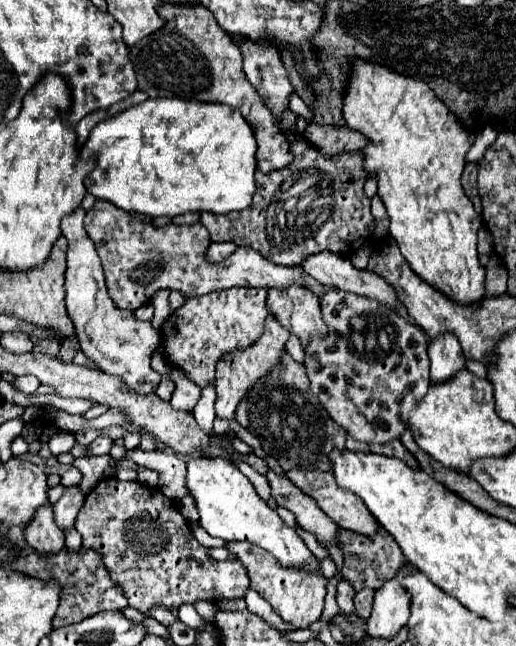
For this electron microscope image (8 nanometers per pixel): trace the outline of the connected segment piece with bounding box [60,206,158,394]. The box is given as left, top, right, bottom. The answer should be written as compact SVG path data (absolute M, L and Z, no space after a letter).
M78 206L64 222L60 224L62 236L68 240L66 252L66 308L68 316L74 322L76 336L80 340L80 350L94 360L102 372L122 376L130 390L138 394L150 394L158 386L158 372L152 370L150 358L158 346L158 330L150 322L140 322L134 318L132 310L120 310L108 296L102 264L94 250L94 242L84 230L84 210Z

